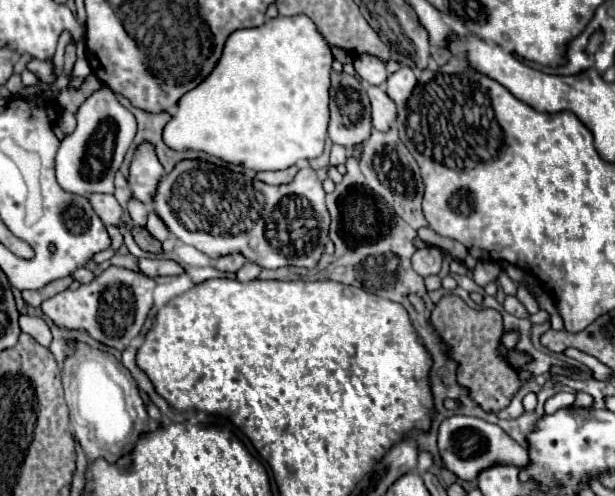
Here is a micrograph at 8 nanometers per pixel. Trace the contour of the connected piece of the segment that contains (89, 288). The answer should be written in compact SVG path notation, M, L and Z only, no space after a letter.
M110 266L90 284L82 284L76 290L64 290L44 300L42 310L58 326L72 330L86 330L98 342L124 350L130 344L130 340L138 336L148 312L152 310L154 288L156 282L152 278L144 278L144 274L140 272Z

